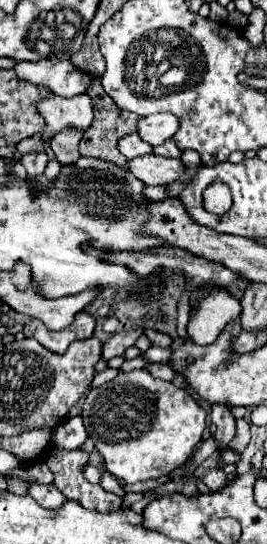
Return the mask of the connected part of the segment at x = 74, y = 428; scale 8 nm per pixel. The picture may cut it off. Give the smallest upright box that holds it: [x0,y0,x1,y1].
[52,417,86,449]

